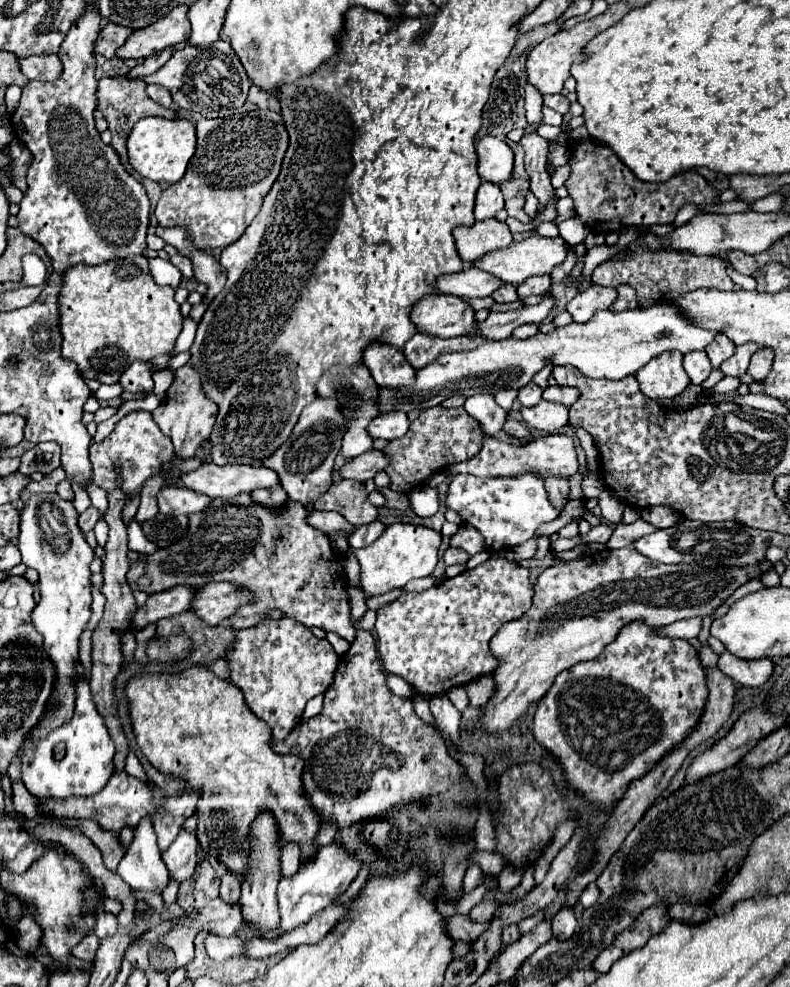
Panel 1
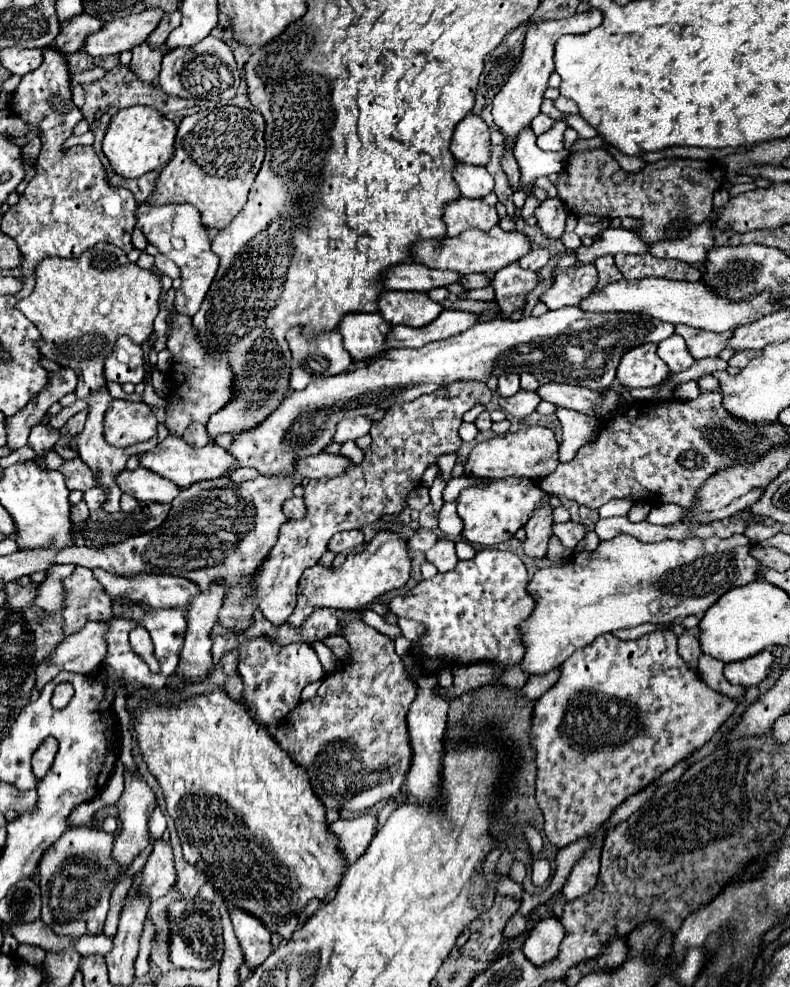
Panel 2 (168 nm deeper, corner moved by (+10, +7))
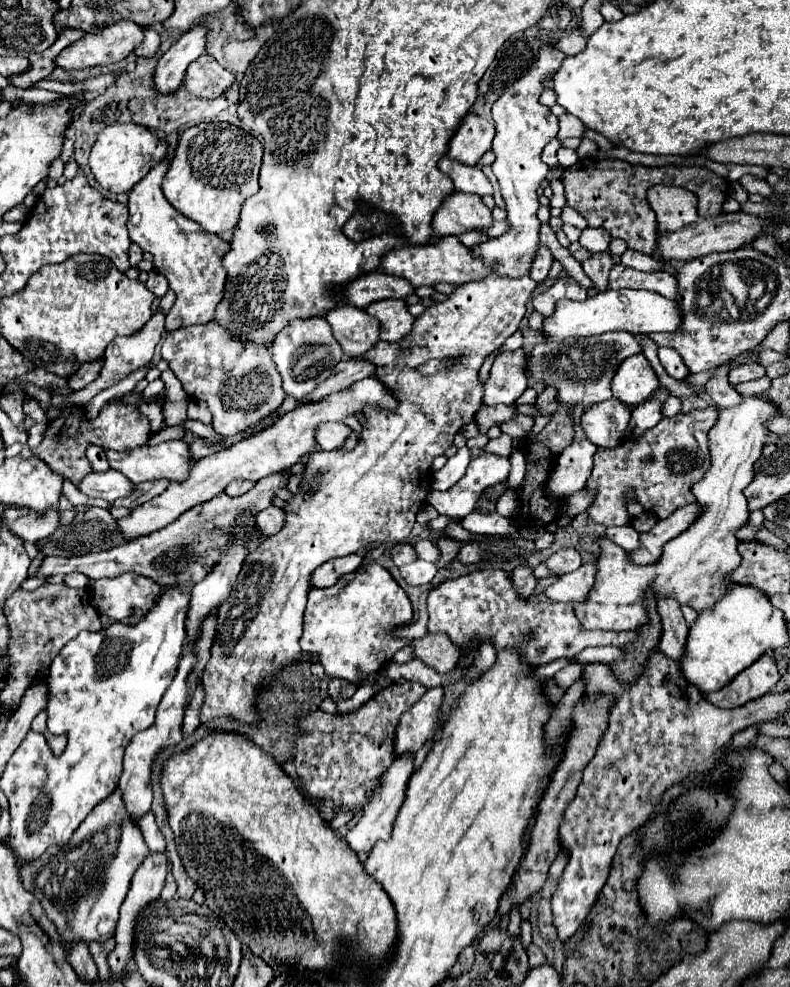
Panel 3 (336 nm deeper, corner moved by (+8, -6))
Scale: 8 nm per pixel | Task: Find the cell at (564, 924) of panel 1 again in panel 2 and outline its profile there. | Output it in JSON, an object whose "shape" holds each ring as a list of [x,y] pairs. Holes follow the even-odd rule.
{"shape":[[[542,918],[528,934],[522,952],[534,964],[542,966],[558,956],[558,946],[564,938],[564,928],[558,918]]]}

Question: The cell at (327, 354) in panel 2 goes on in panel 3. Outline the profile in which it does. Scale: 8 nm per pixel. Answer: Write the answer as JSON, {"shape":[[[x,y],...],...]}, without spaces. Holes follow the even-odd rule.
{"shape":[[[312,317],[310,321],[292,321],[282,333],[278,333],[272,345],[272,355],[282,375],[284,391],[300,403],[332,375],[334,367],[342,359],[342,349],[334,339],[328,321],[324,317]]]}

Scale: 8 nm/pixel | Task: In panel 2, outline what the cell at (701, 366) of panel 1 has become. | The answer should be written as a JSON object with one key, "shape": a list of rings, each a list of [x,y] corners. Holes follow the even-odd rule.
{"shape":[[[672,334],[668,340],[662,340],[658,344],[658,356],[662,360],[666,360],[666,364],[670,366],[672,372],[682,372],[688,370],[694,364],[694,358],[690,356],[684,338],[678,334]]]}

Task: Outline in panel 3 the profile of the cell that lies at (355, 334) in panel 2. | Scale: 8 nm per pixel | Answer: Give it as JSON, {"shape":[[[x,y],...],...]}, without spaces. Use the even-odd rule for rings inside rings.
{"shape":[[[342,305],[342,309],[334,309],[326,321],[330,323],[342,351],[352,359],[374,349],[380,339],[380,321],[358,307]]]}

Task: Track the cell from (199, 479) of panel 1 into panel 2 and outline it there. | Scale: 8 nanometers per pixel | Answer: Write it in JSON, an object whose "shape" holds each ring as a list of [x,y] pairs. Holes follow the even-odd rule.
{"shape":[[[166,436],[154,450],[142,452],[142,454],[138,454],[138,458],[140,458],[140,466],[156,472],[158,476],[162,476],[166,480],[172,480],[180,488],[188,488],[194,482],[200,482],[206,478],[220,478],[234,464],[234,458],[224,448],[220,448],[216,444],[194,448],[182,436]]]}

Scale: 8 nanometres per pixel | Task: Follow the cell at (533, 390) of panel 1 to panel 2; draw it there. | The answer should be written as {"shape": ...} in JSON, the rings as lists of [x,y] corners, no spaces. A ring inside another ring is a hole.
{"shape":[[[500,374],[498,378],[498,392],[500,396],[514,396],[520,390],[520,378],[518,374]]]}

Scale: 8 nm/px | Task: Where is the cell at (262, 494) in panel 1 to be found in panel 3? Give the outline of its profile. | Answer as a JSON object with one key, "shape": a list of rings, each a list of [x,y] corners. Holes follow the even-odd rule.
{"shape":[[[232,481],[228,487],[226,487],[226,493],[228,495],[232,495],[232,497],[236,497],[236,495],[244,495],[244,493],[248,493],[250,489],[254,487],[254,483],[250,483],[250,481]]]}

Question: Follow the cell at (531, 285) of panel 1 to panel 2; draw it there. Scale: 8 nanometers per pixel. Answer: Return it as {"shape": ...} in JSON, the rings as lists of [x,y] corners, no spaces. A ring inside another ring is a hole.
{"shape":[[[536,248],[532,252],[528,252],[528,256],[522,256],[520,258],[520,266],[524,270],[532,270],[532,272],[538,272],[542,266],[546,266],[550,254],[546,248]]]}

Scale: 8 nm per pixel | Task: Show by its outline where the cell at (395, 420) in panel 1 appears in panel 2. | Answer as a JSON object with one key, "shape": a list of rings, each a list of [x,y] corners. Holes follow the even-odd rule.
{"shape":[[[358,416],[358,418],[348,418],[348,420],[340,420],[340,424],[336,426],[336,432],[334,432],[334,442],[342,444],[346,440],[356,440],[364,434],[370,432],[370,426],[372,426],[372,420],[368,416]]]}

